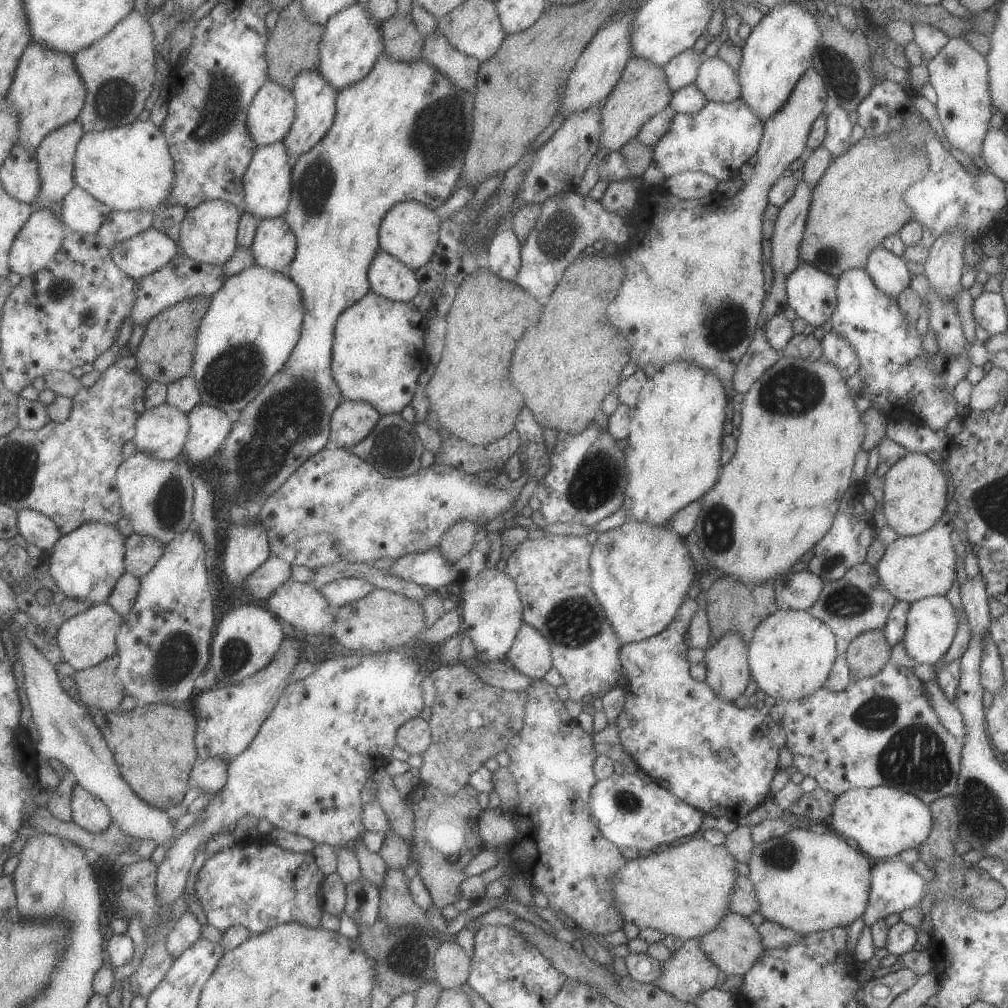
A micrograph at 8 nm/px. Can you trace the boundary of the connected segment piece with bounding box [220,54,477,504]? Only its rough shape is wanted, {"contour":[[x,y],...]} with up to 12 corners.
{"contour":[[381,57],[294,162],[303,338],[222,448],[265,502],[346,400],[337,325],[382,224],[460,188],[477,96]]}

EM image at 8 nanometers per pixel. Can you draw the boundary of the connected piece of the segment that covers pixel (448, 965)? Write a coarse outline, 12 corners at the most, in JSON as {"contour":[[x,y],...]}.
{"contour":[[446,938],[437,957],[438,981],[460,989],[471,978],[470,954]]}

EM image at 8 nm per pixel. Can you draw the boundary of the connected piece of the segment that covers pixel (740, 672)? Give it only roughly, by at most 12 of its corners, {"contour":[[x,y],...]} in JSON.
{"contour":[[727,633],[706,650],[706,683],[737,703],[752,689],[749,646]]}

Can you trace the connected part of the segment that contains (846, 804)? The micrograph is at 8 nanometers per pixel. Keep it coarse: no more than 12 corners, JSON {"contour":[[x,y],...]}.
{"contour":[[887,787],[838,795],[826,824],[872,858],[930,836],[931,809]]}

